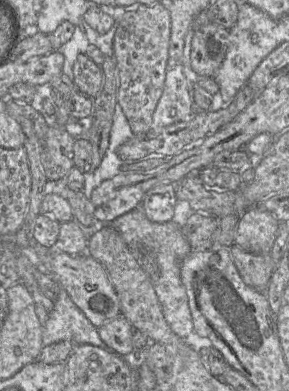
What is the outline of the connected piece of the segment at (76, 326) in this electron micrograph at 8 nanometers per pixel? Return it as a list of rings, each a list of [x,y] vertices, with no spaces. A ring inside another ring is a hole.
[[[64,288],[53,300],[54,308],[42,325],[43,346],[59,341],[71,341],[74,345],[91,344],[108,351],[110,349],[100,338],[96,328],[75,305]]]

